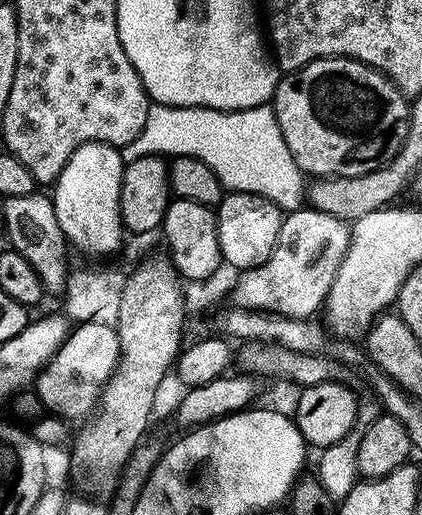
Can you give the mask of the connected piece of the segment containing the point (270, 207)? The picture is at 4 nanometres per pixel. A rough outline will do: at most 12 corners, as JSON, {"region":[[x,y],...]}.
{"region":[[228,191],[215,212],[224,261],[264,264],[279,245],[284,209]]}

